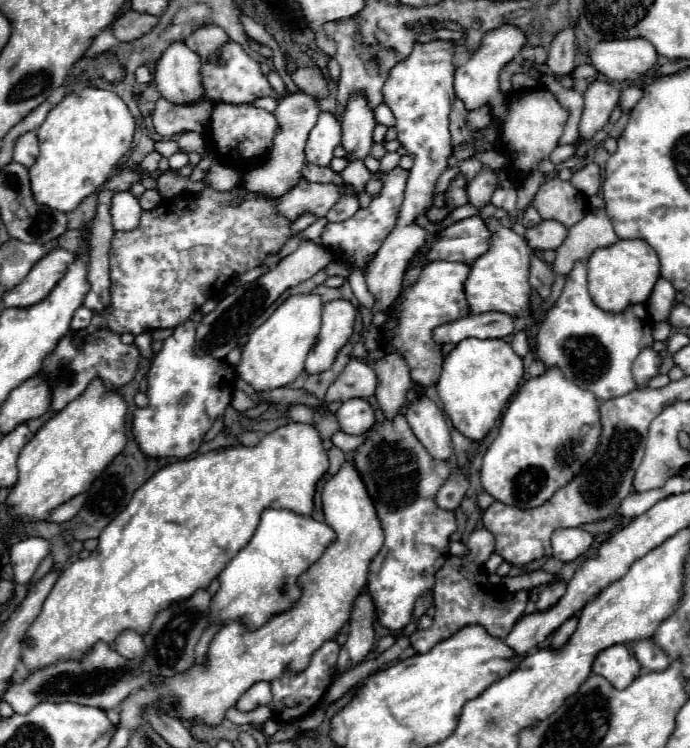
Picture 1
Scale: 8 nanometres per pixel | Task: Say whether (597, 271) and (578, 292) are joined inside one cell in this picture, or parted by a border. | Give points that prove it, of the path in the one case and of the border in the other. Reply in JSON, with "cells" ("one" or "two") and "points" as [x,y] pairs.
{"cells":"two","points":[[587,261],[588,290],[596,306],[602,307],[602,310],[607,311],[624,311],[628,306],[635,306],[636,304],[645,305]]}

